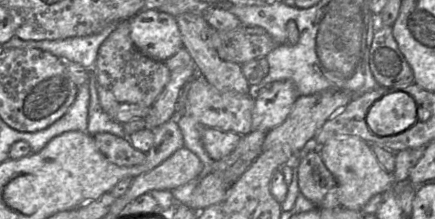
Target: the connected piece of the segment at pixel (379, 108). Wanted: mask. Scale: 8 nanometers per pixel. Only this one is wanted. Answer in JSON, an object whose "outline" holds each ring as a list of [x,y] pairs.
{"outline":[[[395,92],[383,97],[370,108],[366,117],[371,131],[382,137],[399,134],[417,121],[417,104],[404,92]]]}

